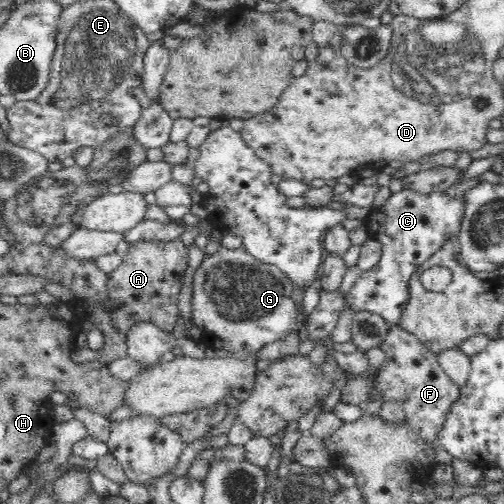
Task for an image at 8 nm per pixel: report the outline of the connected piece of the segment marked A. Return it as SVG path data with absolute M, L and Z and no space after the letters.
M181 239L168 242L140 241L136 244L131 244L122 255L121 265L116 267L109 276L107 287L109 302L115 304L114 308L109 310L112 327L118 329L118 333L124 333L127 336L133 326L147 322L156 325L159 329L172 332L178 322L178 318L181 317L178 305L188 261L188 246L184 245Z

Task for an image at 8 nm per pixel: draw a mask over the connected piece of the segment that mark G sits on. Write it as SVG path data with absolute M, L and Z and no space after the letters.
M222 247L212 255L204 257L193 274L192 317L194 324L202 330L200 341L210 350L226 350L230 353L247 351L258 353L266 344L283 339L297 323L298 307L292 300L296 285L280 268L254 258L244 247L228 249Z

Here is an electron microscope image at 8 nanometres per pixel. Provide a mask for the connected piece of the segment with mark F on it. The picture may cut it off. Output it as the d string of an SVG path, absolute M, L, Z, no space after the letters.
M393 325L379 346L385 352L385 363L372 378L373 387L384 394L385 400L401 400L406 422L424 441L434 441L444 430L446 417L459 399L461 390L442 370L437 353L432 352L417 336Z

